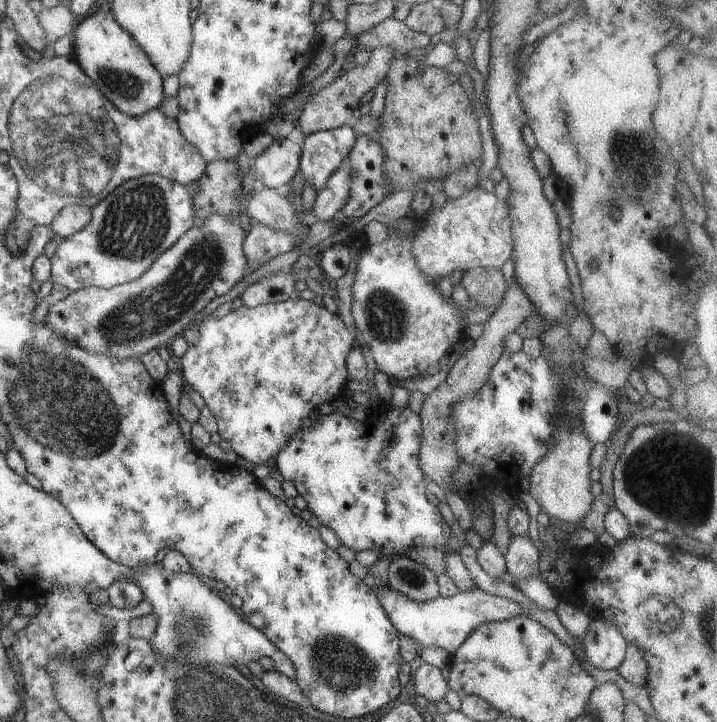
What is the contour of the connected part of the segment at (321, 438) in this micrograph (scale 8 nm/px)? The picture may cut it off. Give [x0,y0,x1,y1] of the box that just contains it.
[277,402,452,558]

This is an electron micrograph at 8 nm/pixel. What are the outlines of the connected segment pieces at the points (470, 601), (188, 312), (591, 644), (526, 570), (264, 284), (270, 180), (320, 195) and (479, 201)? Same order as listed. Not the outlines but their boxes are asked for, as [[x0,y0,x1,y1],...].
[[375,584,527,656],[45,214,246,358],[583,618,627,669],[504,535,539,578],[240,271,296,308],[252,139,301,190],[313,158,351,220],[412,187,514,283]]

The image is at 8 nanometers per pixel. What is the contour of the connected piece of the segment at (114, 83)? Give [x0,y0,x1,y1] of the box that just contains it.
[73,10,165,118]

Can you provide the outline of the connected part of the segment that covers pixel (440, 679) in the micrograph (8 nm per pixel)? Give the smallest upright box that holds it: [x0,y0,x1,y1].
[412,663,450,704]

